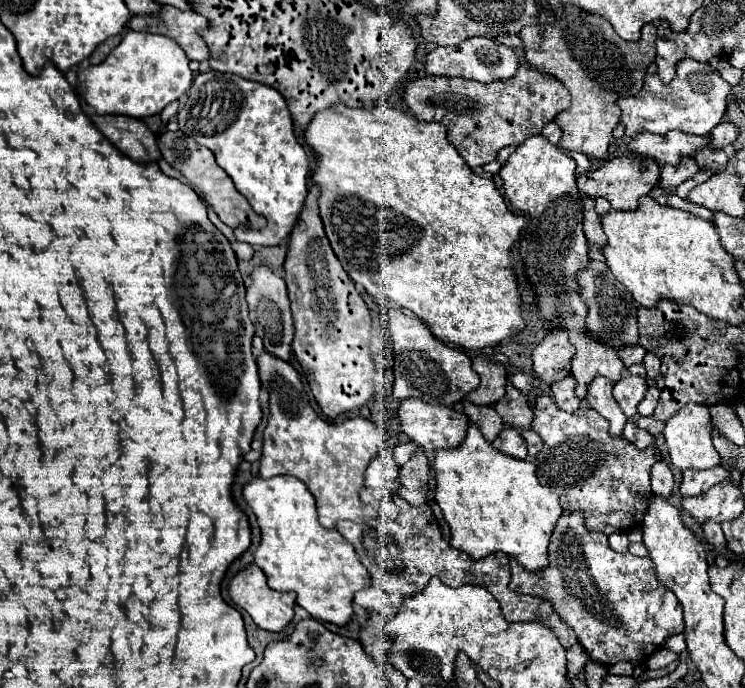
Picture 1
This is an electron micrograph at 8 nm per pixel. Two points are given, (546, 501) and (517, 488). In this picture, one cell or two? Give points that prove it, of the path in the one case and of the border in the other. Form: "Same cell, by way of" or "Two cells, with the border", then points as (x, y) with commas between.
Same cell, by way of (531, 493)

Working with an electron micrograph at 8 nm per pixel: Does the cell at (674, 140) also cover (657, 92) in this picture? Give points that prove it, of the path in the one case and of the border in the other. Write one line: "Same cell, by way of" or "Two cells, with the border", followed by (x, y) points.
Two cells, with the border (628, 139), (635, 139), (638, 135), (646, 134), (647, 132), (665, 135), (671, 130), (685, 131), (686, 133), (701, 136), (711, 134)

